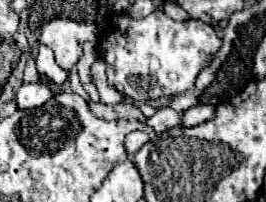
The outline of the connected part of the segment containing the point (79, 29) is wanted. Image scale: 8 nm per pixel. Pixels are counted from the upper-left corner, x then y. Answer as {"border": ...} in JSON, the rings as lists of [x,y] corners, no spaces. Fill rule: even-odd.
{"border":[[[57,17],[49,23],[45,23],[41,27],[41,33],[39,33],[39,43],[41,45],[47,45],[53,53],[55,53],[55,63],[61,67],[61,69],[71,69],[77,59],[81,57],[81,45],[85,41],[94,42],[93,38],[96,35],[95,24],[77,23],[77,21],[71,21],[69,18]]]}

